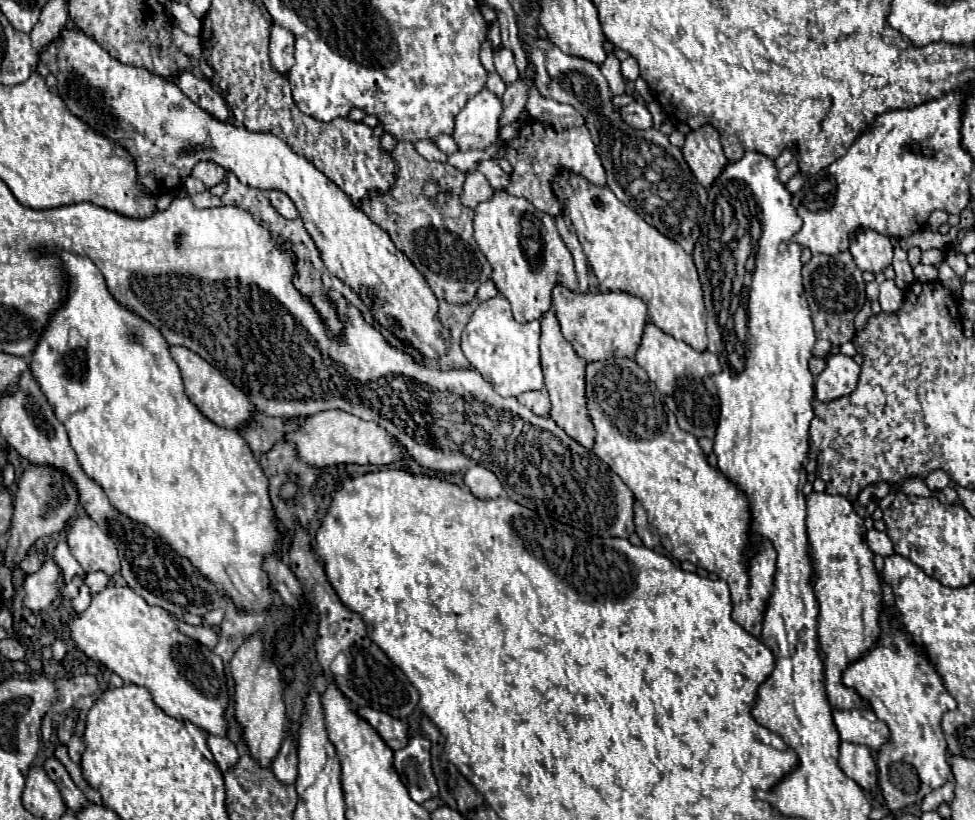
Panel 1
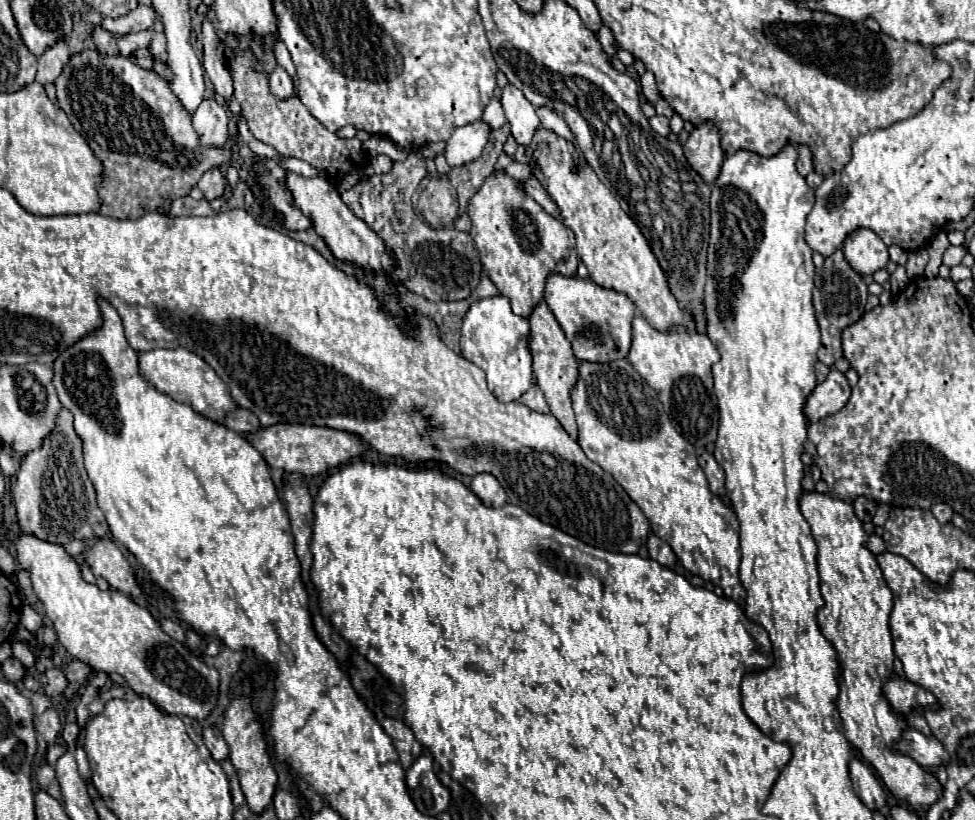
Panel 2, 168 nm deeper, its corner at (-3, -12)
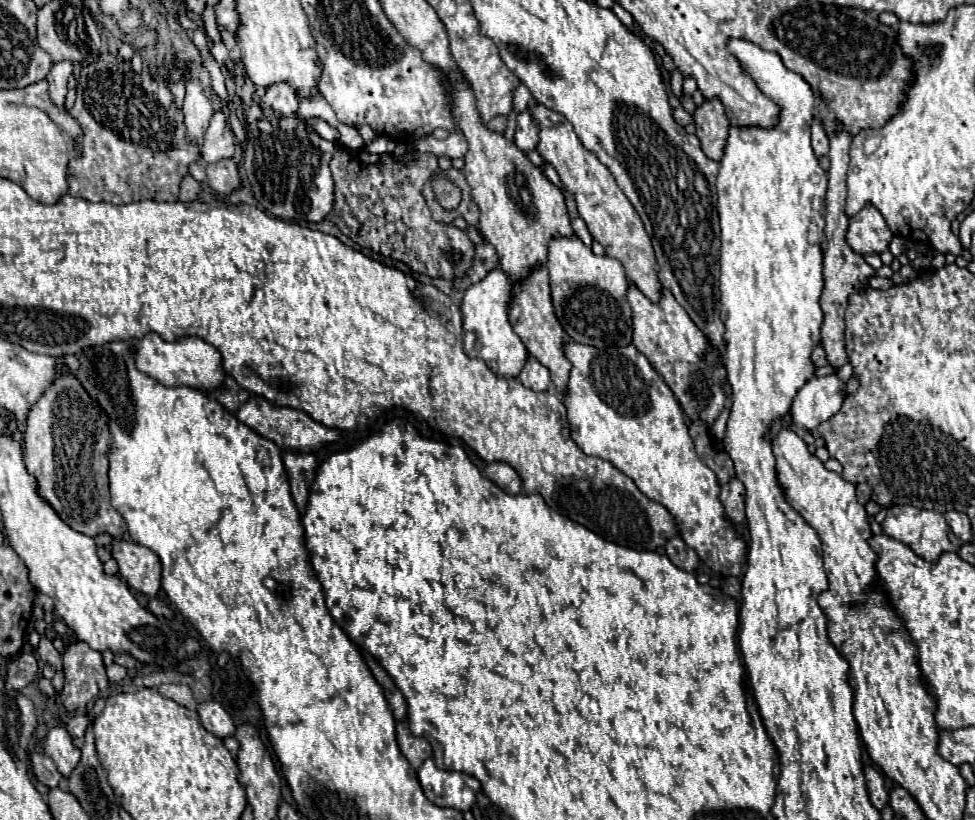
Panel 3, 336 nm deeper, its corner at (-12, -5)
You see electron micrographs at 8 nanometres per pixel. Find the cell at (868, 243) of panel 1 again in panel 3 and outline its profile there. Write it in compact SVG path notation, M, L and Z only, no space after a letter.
M866 204L858 214L854 214L848 222L846 242L858 254L880 254L888 248L892 240L892 232L872 204Z

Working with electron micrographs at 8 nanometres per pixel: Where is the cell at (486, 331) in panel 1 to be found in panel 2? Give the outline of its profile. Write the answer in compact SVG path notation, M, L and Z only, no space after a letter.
M495 295L475 301L463 319L461 343L461 355L485 371L491 393L495 387L497 401L513 403L535 383L533 355L529 355L529 321L513 315L507 297Z

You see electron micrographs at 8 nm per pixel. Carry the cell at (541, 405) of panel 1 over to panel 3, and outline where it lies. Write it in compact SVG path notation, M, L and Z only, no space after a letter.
M532 356L526 358L526 364L520 372L520 380L526 388L534 390L534 392L542 392L550 388L550 372L546 366L542 366L538 360L534 360Z

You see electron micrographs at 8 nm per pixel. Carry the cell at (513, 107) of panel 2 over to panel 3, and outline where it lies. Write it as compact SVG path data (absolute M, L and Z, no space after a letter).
M524 110L524 112L518 114L518 126L516 126L514 142L516 142L516 146L522 152L536 150L536 146L538 146L538 126L532 120L532 116L530 116L528 110Z

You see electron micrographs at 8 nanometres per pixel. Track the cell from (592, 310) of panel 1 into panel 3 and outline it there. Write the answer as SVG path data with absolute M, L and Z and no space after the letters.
M564 236L564 238L552 238L548 244L548 260L546 260L548 272L550 272L550 292L552 292L552 304L558 322L562 324L564 332L580 344L606 348L606 346L628 346L632 342L632 310L626 300L626 272L622 264L616 258L610 256L596 256L590 246L586 246L578 236Z

